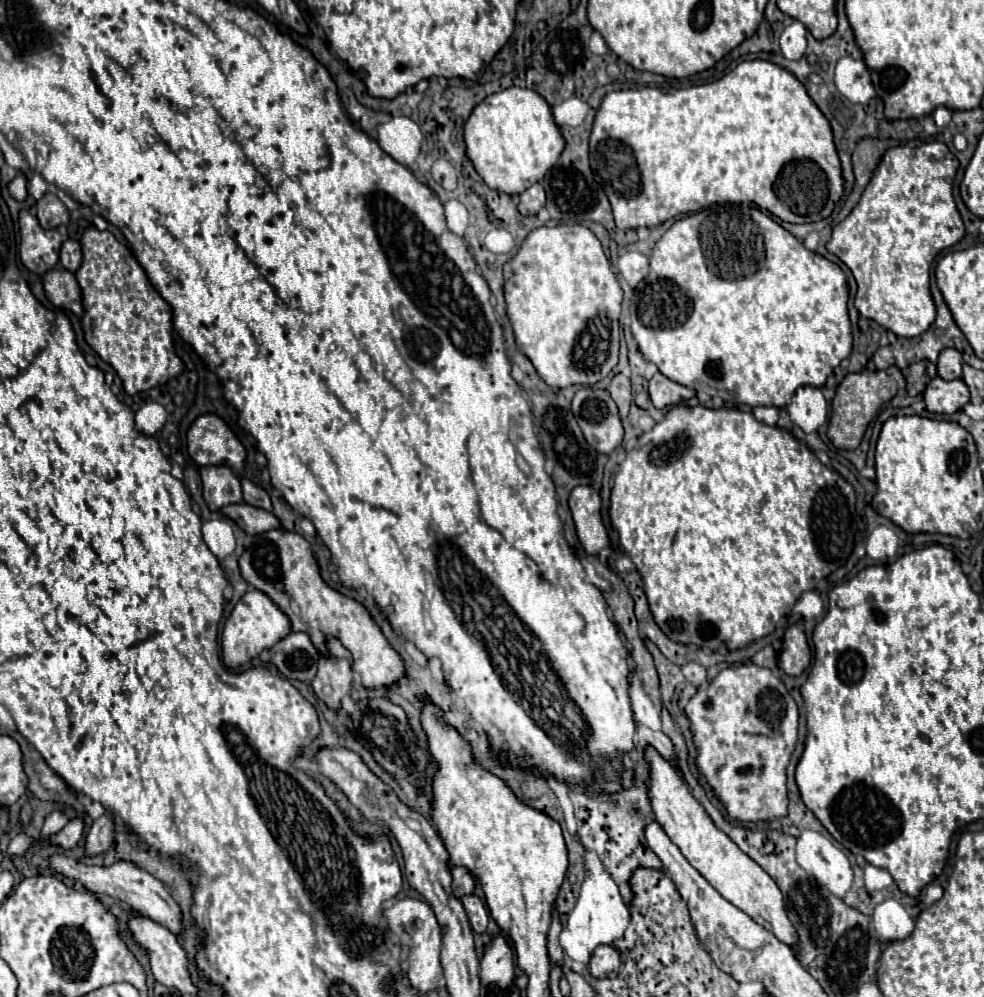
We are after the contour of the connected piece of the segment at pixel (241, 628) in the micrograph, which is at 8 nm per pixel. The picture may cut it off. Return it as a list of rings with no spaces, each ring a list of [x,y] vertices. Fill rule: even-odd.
[[[253,588],[245,592],[245,596],[237,602],[237,606],[233,608],[231,616],[225,622],[223,636],[221,636],[223,660],[227,666],[241,666],[251,658],[259,656],[261,650],[271,648],[275,642],[279,642],[279,638],[285,638],[289,632],[291,632],[291,622],[283,614],[283,610],[279,610],[279,606],[275,606],[275,602],[267,598],[267,594]]]

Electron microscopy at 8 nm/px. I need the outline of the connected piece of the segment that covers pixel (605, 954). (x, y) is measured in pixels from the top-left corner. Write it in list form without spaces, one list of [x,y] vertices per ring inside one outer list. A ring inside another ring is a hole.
[[[597,946],[591,962],[589,962],[589,972],[595,978],[615,978],[621,968],[621,956],[619,950],[613,946]]]

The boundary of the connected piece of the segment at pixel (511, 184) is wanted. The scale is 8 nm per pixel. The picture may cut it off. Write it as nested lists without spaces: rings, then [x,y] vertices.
[[[511,86],[503,92],[487,96],[483,102],[479,102],[473,108],[469,120],[465,122],[465,146],[467,146],[467,158],[471,160],[473,168],[477,170],[477,174],[485,180],[489,188],[509,196],[517,196],[523,190],[527,190],[527,186],[543,180],[547,170],[557,162],[559,154],[563,152],[565,140],[557,124],[553,122],[549,104],[537,92],[529,88]]]

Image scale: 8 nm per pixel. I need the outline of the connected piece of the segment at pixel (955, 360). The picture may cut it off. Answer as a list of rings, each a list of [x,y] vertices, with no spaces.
[[[947,348],[947,350],[943,350],[939,354],[937,374],[943,380],[957,380],[957,378],[961,378],[961,354],[955,348]]]

